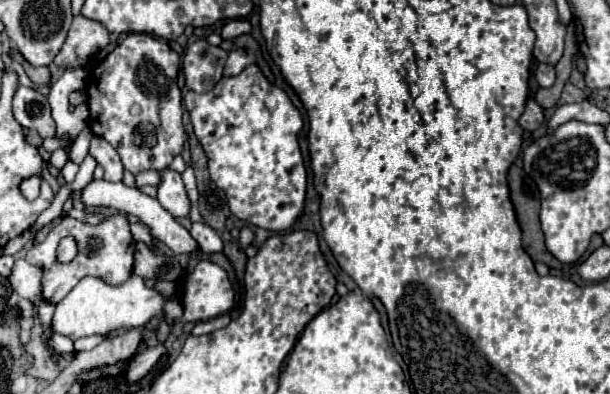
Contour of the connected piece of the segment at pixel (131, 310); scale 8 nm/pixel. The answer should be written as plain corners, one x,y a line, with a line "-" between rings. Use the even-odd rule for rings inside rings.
131,274
123,284
111,286
103,282
101,278
85,276
81,282
55,306
55,316
51,328
73,342
83,336
93,336
93,334
113,334
119,330
129,330
129,328
139,328
147,324
147,320
159,316
163,312
163,302
165,298
157,292
145,286
143,278

